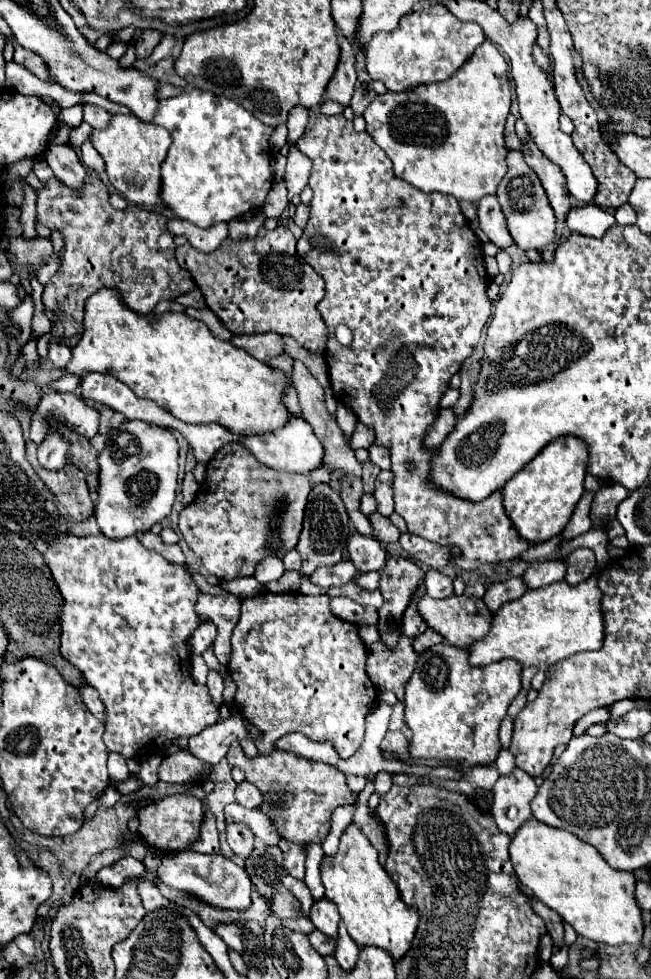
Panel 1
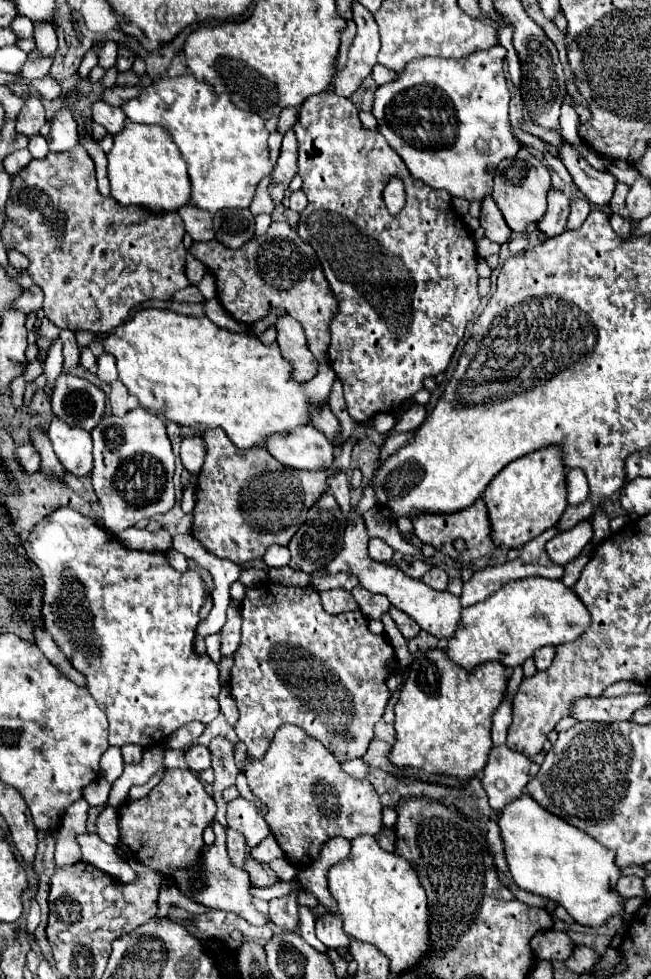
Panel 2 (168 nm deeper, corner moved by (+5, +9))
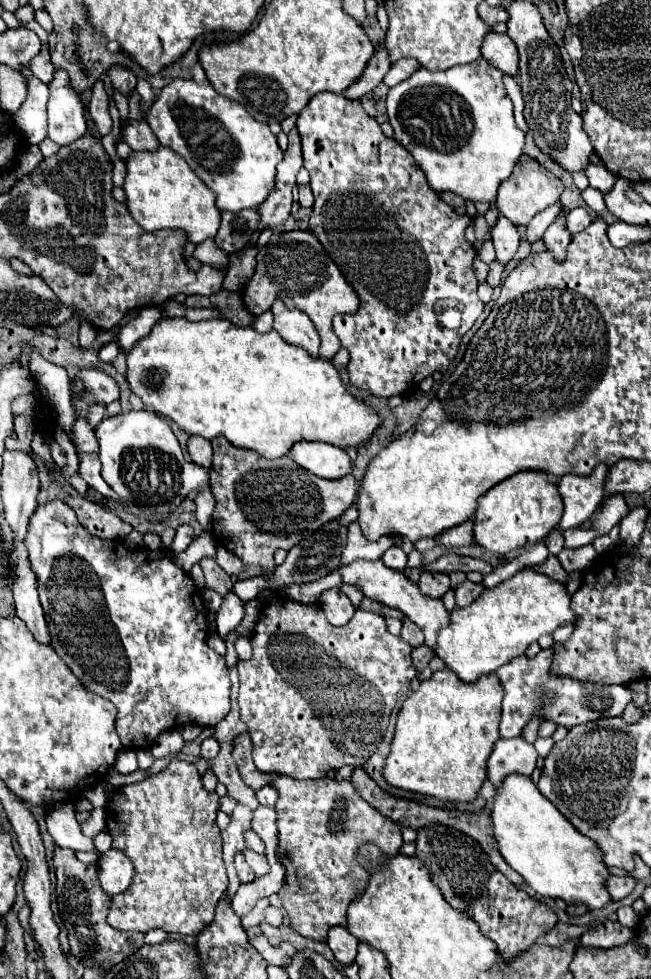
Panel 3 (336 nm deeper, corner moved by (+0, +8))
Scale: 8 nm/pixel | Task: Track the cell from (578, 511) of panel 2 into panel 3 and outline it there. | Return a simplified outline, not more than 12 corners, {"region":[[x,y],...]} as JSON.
{"region":[[552,530],[544,540],[552,556],[558,556],[564,542],[562,530]]}

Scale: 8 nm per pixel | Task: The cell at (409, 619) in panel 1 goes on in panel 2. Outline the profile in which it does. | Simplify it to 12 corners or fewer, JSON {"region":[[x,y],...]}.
{"region":[[389,609],[397,629],[407,641],[419,635],[421,627],[407,613]]}

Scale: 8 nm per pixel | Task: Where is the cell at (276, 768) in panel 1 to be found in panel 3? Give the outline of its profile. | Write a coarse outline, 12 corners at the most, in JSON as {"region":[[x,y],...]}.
{"region":[[334,770],[278,774],[278,896],[298,934],[326,942],[400,824]]}

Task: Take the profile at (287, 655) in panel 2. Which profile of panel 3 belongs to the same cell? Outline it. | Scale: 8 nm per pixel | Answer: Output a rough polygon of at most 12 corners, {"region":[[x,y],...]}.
{"region":[[274,596],[238,662],[260,772],[362,766],[416,676],[382,616]]}

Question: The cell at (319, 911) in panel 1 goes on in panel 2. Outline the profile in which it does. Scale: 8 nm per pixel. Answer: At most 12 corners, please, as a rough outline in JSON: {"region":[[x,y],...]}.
{"region":[[339,915],[317,919],[317,939],[329,949],[351,941]]}

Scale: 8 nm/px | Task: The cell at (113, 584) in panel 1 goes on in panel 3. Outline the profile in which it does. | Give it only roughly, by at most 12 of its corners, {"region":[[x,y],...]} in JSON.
{"region":[[46,502],[28,560],[52,648],[124,748],[230,710],[166,550]]}

